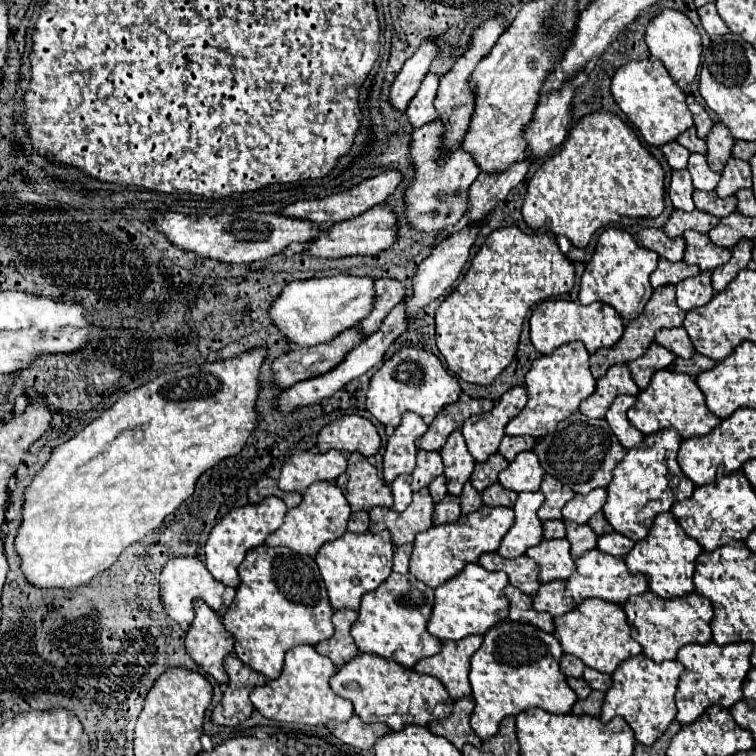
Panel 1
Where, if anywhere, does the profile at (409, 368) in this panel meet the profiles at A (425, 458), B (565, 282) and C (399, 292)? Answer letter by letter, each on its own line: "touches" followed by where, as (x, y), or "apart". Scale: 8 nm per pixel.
A: apart
B: touches (451, 373)
C: apart

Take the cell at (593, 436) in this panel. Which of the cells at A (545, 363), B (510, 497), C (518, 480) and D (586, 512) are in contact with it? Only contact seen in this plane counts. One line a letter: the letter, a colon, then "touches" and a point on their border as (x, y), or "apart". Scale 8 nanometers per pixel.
A: touches (557, 425)
B: apart
C: touches (539, 461)
D: touches (590, 490)

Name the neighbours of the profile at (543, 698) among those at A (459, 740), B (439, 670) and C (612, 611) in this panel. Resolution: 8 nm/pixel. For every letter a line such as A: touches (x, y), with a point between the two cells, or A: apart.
A: touches (470, 718)
B: touches (470, 664)
C: touches (559, 642)

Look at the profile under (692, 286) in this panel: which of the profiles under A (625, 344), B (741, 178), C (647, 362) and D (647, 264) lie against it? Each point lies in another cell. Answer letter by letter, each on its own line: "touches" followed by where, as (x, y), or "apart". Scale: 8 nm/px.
A: touches (676, 301)
B: apart
C: apart
D: apart

